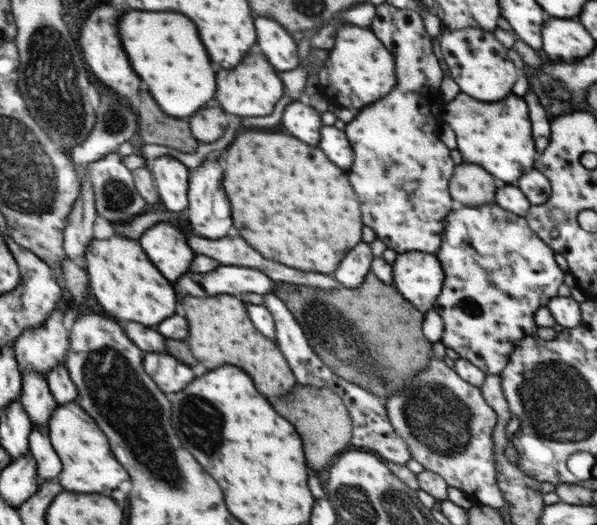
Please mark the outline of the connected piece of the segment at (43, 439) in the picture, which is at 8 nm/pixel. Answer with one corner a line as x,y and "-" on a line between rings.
40,425
35,426
31,434
31,452
38,459
40,478
44,478
42,481
54,481
54,478
62,474
64,464
62,464
62,458
58,456
59,452
56,452
50,426
46,428

